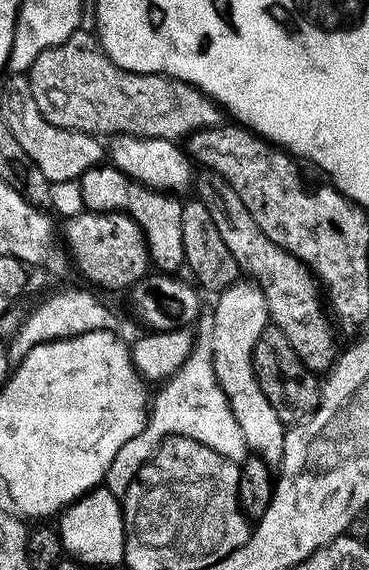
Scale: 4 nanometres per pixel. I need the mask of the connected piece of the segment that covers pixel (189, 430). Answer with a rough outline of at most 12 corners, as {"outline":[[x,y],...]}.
{"outline":[[211,344],[170,381],[171,432],[227,461],[250,450],[216,381]]}

